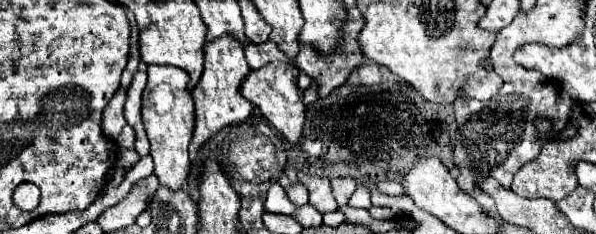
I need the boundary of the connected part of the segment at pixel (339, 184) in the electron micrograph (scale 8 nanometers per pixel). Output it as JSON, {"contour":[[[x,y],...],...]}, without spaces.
{"contour":[[[334,177],[334,179],[330,179],[330,185],[332,185],[334,197],[336,197],[336,201],[338,201],[340,207],[348,203],[350,195],[356,189],[356,181],[352,177]]]}

